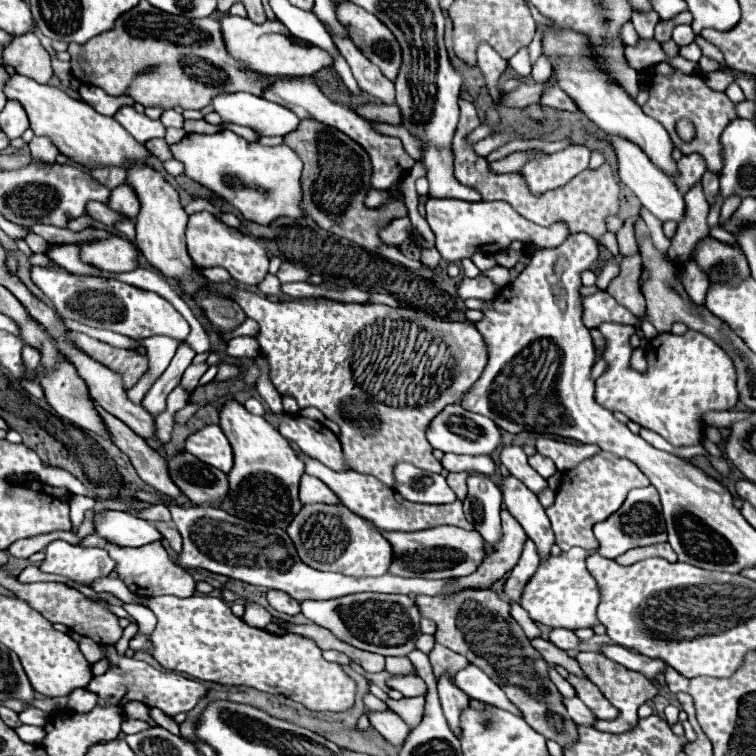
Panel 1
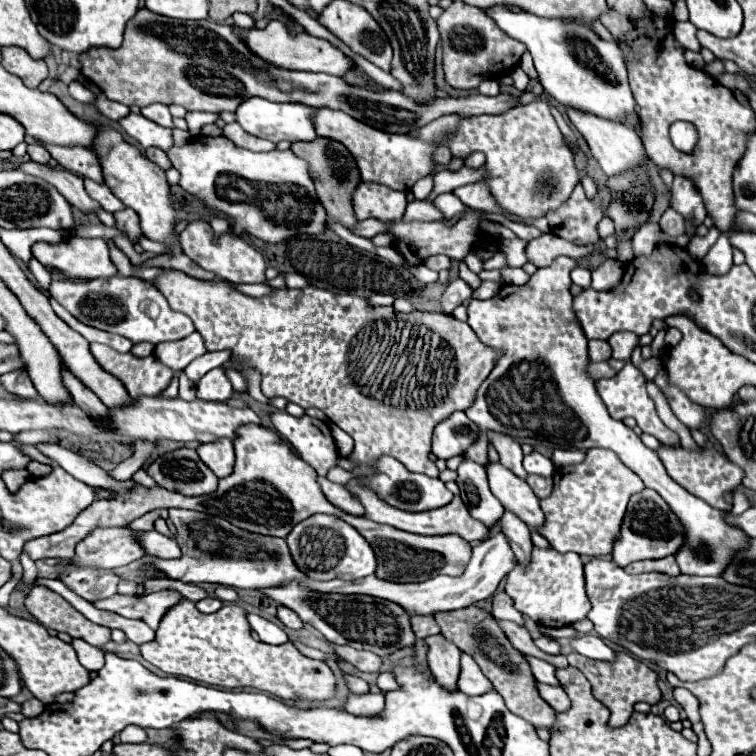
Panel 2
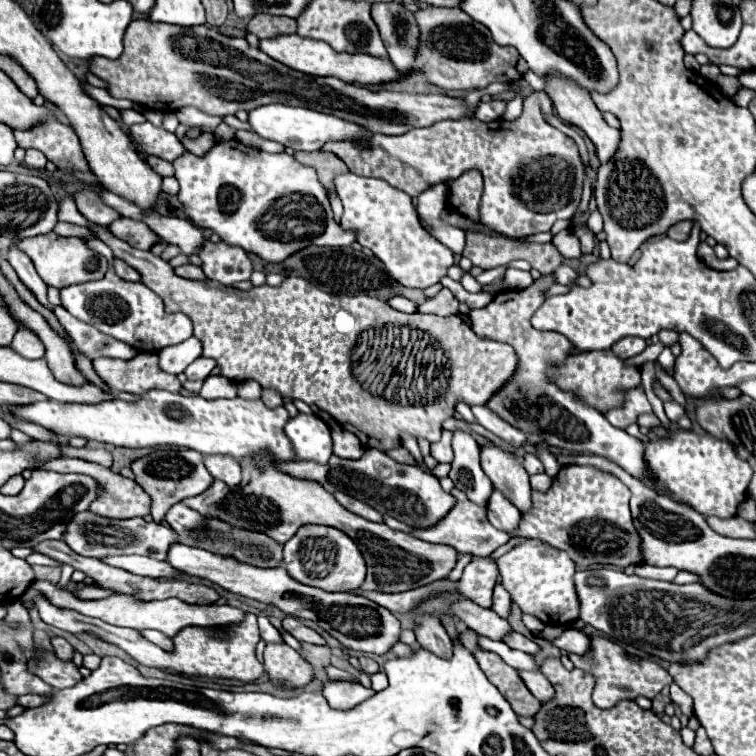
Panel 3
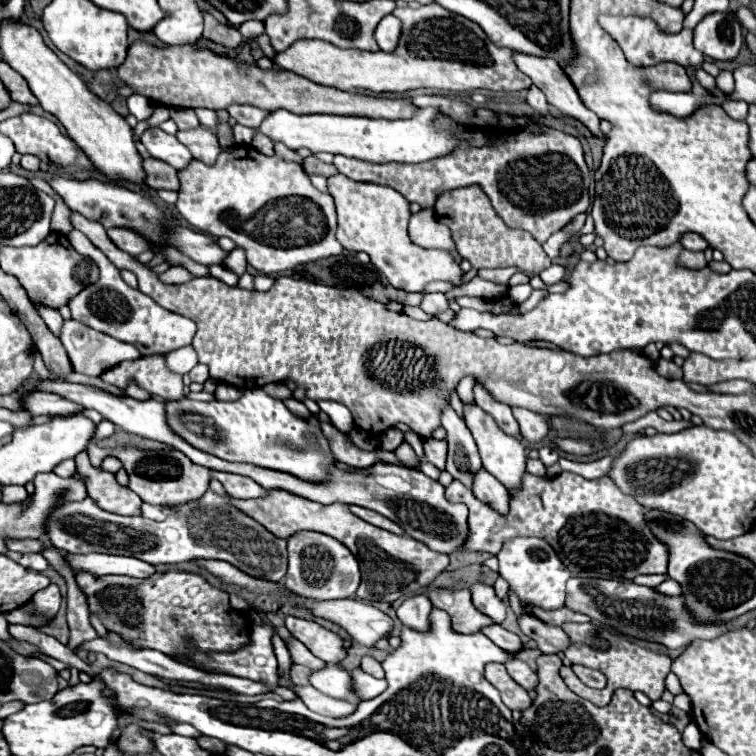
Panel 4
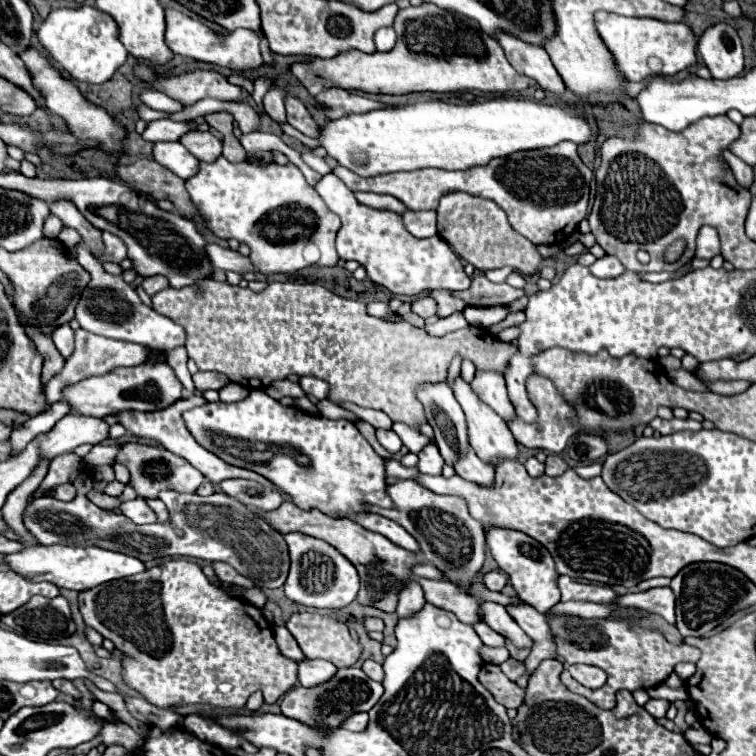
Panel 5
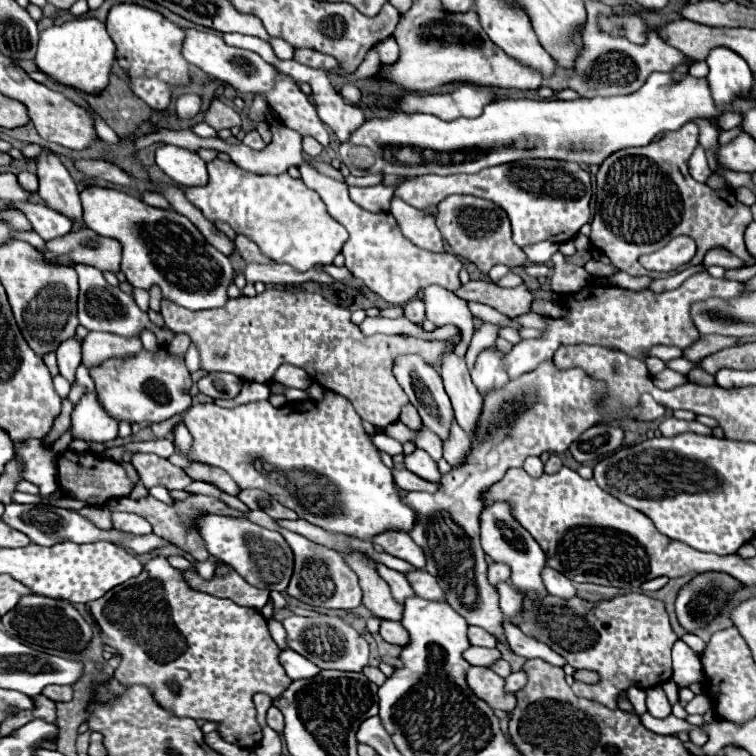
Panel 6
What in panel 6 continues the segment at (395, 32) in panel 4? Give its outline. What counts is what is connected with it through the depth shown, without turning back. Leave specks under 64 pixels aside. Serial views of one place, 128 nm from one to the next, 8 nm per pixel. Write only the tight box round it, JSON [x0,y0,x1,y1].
[374,36,398,64]

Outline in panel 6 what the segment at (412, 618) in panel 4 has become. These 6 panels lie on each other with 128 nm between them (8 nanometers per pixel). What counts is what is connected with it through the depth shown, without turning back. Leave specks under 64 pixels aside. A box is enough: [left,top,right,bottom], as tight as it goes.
[376,564,414,604]

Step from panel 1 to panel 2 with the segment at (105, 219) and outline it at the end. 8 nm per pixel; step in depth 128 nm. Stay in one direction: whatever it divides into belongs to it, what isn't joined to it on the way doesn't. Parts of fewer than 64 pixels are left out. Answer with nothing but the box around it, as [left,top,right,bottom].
[18,160,100,214]

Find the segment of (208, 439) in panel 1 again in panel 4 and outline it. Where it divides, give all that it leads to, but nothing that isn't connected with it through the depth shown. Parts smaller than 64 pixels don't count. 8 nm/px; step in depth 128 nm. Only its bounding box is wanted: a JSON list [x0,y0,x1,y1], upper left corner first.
[212,472,264,498]

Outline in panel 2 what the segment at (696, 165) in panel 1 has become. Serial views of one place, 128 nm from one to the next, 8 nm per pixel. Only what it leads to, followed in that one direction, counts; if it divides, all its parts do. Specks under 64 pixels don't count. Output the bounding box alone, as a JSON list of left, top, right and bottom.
[670,176,706,224]

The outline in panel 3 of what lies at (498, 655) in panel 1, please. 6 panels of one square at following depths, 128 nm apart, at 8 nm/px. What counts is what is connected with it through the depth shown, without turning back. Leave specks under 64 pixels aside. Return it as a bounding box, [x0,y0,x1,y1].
[458,628,540,718]

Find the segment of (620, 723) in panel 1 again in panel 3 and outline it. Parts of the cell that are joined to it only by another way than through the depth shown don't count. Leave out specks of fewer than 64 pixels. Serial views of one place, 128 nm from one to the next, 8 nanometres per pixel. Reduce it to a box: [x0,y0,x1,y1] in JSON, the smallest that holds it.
[568,633,672,708]

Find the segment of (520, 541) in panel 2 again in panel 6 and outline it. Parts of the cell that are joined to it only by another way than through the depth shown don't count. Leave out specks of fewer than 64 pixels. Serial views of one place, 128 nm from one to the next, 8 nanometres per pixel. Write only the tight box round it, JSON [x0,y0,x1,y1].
[444,422,472,468]

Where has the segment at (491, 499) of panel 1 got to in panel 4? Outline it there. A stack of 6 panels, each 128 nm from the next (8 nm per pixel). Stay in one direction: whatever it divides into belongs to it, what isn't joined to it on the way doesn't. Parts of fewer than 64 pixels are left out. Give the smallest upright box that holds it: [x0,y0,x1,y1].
[442,406,482,488]

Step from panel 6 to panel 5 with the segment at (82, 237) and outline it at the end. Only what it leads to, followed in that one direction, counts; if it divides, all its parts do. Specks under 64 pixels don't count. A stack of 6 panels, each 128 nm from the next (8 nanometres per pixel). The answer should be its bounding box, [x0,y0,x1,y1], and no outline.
[100,232,128,264]

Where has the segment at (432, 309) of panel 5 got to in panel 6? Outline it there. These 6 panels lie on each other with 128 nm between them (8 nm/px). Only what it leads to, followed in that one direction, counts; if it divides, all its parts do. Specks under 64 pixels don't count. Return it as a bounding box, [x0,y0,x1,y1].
[404,298,426,324]

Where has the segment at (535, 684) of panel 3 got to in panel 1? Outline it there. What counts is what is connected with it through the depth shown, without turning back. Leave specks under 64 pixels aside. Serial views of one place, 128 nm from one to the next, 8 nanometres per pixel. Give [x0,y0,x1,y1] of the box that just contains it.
[564,698,596,726]

